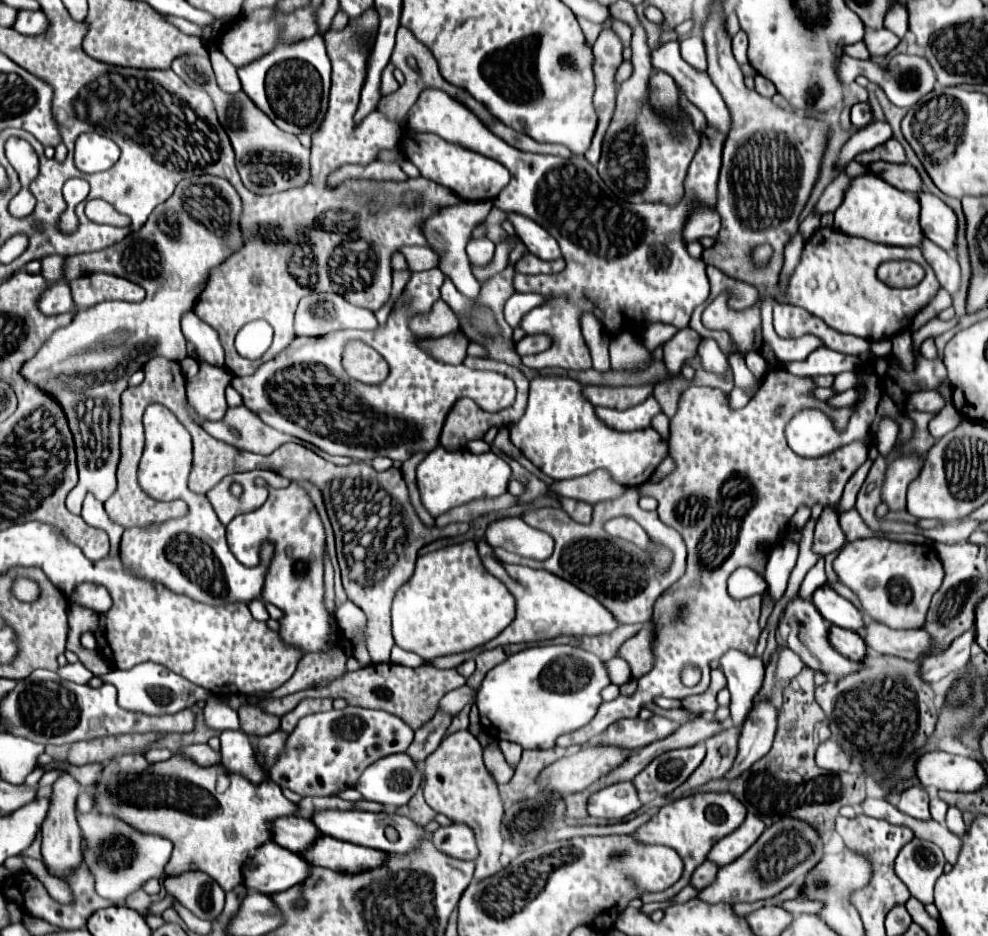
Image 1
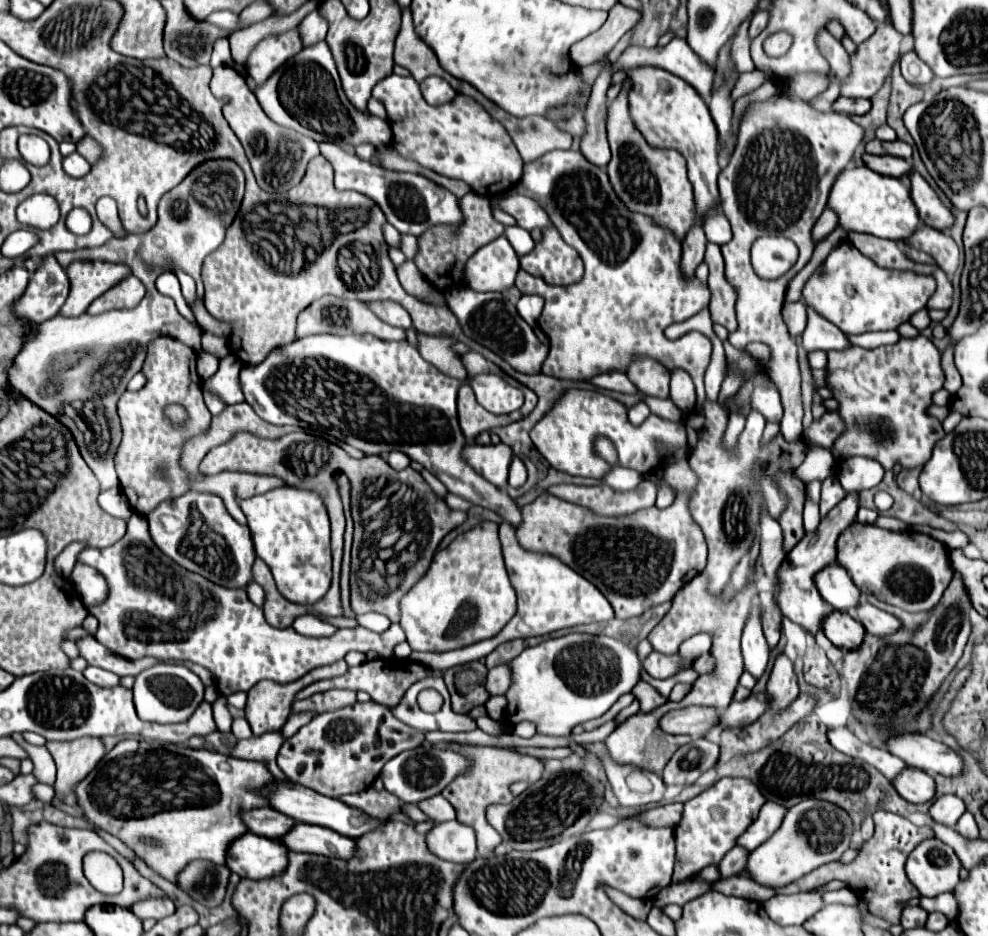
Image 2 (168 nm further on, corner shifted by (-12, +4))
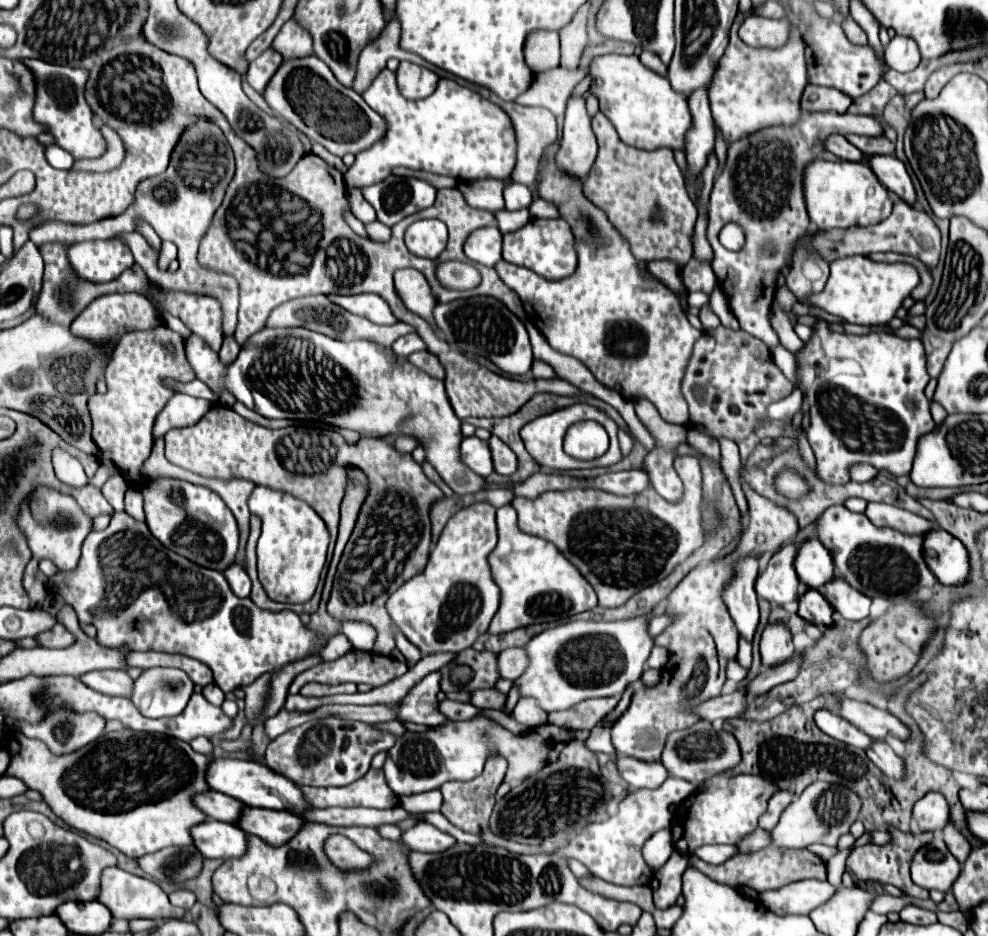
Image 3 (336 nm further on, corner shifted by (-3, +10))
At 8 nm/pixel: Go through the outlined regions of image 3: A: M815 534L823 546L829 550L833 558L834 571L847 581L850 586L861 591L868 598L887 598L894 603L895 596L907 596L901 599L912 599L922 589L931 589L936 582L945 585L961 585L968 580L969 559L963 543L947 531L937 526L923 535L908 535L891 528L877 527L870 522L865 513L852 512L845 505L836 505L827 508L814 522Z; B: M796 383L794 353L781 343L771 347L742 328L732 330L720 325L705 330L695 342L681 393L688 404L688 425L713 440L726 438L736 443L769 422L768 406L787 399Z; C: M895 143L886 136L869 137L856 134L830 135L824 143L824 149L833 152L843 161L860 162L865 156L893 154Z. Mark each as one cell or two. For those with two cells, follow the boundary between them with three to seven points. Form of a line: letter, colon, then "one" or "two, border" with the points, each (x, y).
A: two, border (922, 535), (922, 557), (926, 566), (938, 581)
B: two, border (770, 349), (772, 361), (794, 384)
C: two, border (845, 135), (854, 145), (865, 155)

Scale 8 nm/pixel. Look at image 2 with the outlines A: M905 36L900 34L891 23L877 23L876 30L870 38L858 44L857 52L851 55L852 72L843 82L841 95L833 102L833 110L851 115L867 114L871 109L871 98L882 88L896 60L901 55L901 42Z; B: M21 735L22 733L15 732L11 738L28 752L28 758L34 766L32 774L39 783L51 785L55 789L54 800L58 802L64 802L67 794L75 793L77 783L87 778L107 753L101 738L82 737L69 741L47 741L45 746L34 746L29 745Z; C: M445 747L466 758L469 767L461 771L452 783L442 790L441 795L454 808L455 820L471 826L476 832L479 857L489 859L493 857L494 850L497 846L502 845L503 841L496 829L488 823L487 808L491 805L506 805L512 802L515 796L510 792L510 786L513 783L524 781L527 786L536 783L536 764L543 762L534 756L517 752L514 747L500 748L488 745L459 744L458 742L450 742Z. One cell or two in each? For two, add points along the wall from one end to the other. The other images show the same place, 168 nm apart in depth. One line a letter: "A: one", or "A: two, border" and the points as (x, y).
A: two, border (841, 95), (856, 98), (870, 99)
B: two, border (45, 745), (55, 763), (54, 787)
C: one

